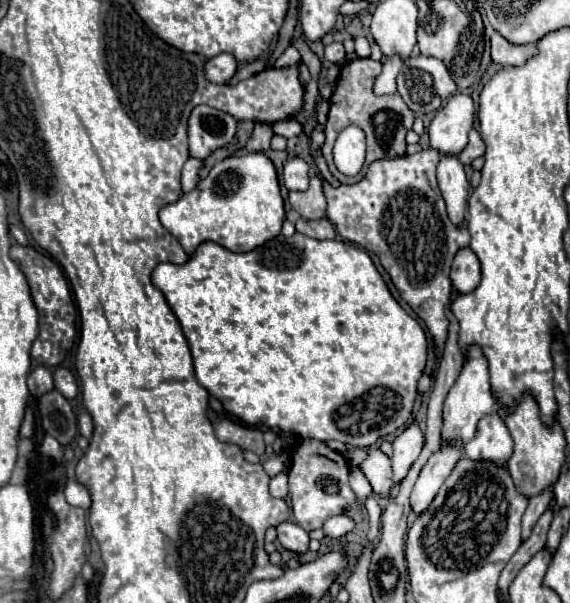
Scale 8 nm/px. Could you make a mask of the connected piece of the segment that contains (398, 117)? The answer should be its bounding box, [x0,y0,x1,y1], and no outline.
[323,59,415,185]

